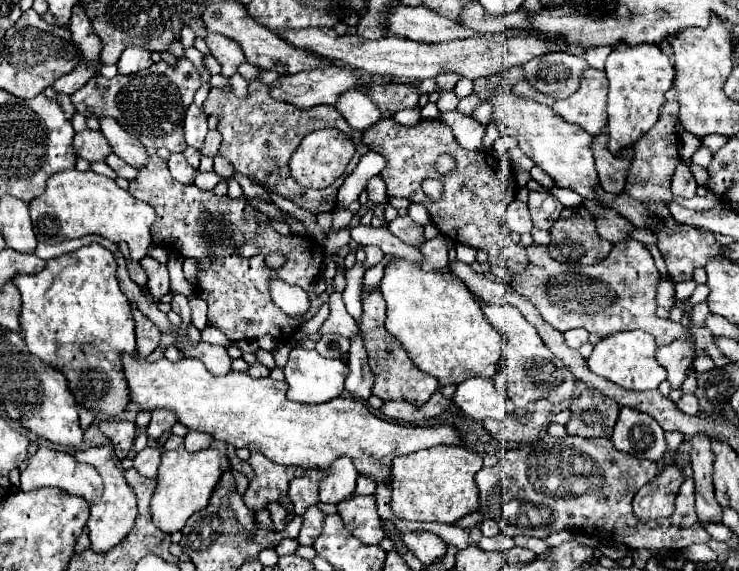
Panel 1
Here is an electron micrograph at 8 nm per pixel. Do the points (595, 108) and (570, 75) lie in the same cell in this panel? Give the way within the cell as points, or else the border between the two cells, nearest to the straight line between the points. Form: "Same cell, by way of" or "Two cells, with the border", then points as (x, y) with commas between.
Two cells, with the border (556, 100), (565, 100), (567, 99), (567, 97), (574, 95), (577, 92), (577, 89), (580, 87), (582, 76), (584, 76), (586, 68), (590, 67)

